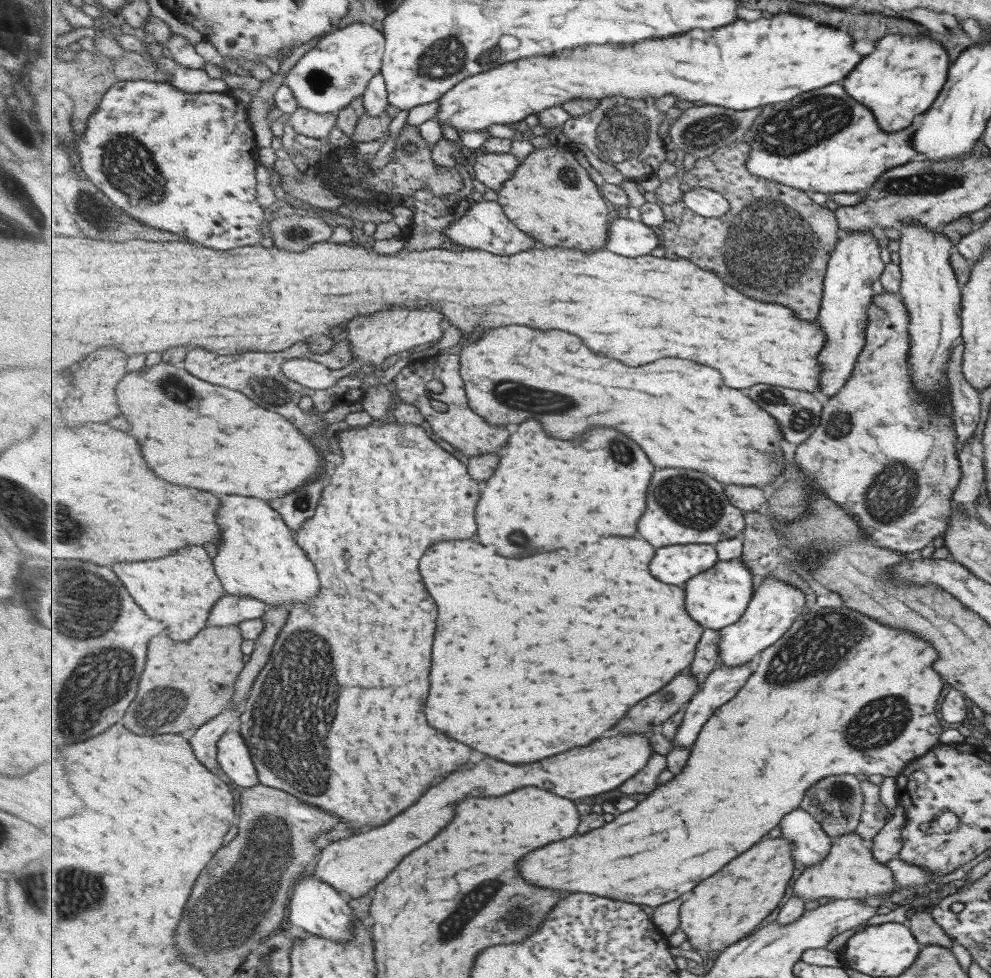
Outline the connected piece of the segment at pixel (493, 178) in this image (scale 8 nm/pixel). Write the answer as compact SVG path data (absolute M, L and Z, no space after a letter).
M509 152L505 154L485 153L476 157L474 174L487 187L501 191L505 181L513 178L522 160Z

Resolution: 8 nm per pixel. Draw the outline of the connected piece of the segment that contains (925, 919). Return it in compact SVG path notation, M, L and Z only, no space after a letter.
M911 911L908 917L907 929L920 946L938 945L947 950L952 948L952 940L943 933L938 924L935 924L930 914Z

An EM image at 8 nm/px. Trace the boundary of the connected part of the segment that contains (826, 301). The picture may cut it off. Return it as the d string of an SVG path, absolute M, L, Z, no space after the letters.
M839 230L839 242L828 259L820 302L817 326L825 332L828 342L818 356L821 362L819 392L821 401L831 399L852 374L853 364L865 344L864 330L867 324L867 306L871 300L871 284L880 277L884 264L879 259L879 244L871 232L845 232Z

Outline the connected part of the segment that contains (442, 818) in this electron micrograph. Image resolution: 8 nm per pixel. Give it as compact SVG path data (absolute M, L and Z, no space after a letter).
M623 733L613 738L597 740L583 750L575 748L561 756L523 766L513 766L495 758L485 758L469 770L453 772L447 780L431 788L419 800L419 804L405 810L405 816L397 816L391 824L381 825L327 845L321 850L314 876L326 884L333 885L347 898L365 897L395 870L395 866L401 864L405 856L409 856L415 848L427 844L443 828L451 824L451 820L457 816L457 802L467 800L471 796L505 796L523 786L539 786L571 800L589 798L591 795L600 799L648 766L655 752L649 738L649 733Z

